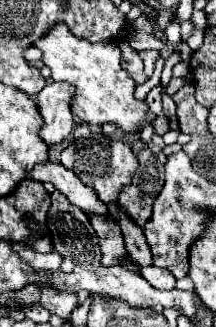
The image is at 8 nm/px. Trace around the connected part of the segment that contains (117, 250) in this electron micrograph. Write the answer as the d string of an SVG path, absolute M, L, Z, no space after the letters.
M90 215L90 223L98 235L100 241L100 251L102 251L102 265L110 267L118 261L118 257L126 255L124 249L124 241L122 241L122 231L116 225L116 221L108 215L108 217L98 217L98 215Z

